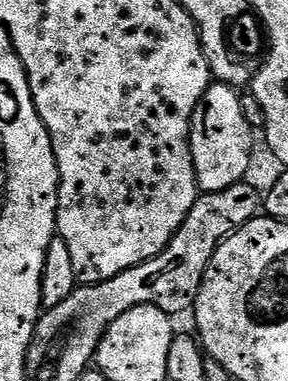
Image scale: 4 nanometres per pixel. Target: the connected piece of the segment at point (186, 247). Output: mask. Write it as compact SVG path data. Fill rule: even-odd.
M241 182L226 190L197 195L190 214L186 214L172 241L157 256L101 284L79 285L70 298L66 298L66 302L58 302L58 306L41 311L40 321L36 323L28 347L29 357L47 357L48 347L67 328L72 328L63 363L87 365L106 330L119 316L126 314L126 310L154 306L169 314L184 312L187 308L189 311L198 298L198 290L202 286L204 272L210 266L210 258L214 258L214 250L218 250L220 243L226 237L233 236L246 222L255 220L261 211L261 193L256 193L255 186L248 183Z

